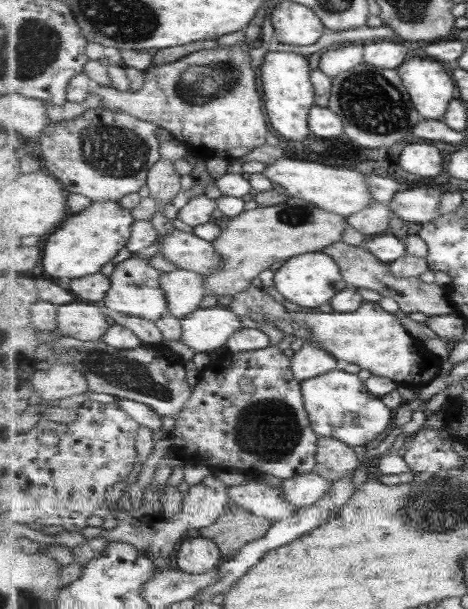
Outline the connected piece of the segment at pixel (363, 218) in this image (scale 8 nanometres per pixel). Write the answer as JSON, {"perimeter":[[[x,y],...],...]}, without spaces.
{"perimeter":[[[375,201],[366,209],[346,217],[346,221],[355,231],[359,231],[366,239],[369,239],[376,235],[387,234],[391,214],[392,209],[389,204],[386,205]]]}

